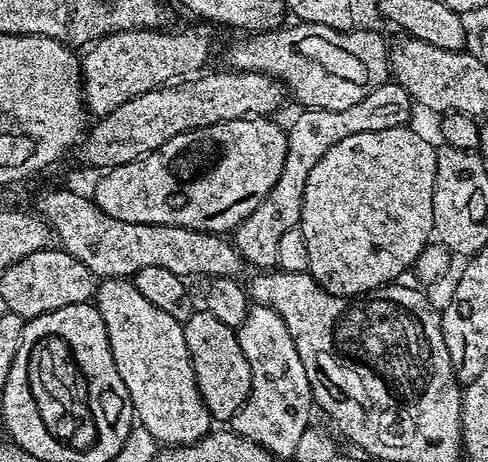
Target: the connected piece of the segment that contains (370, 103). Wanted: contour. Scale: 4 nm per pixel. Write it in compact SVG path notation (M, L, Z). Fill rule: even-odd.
M387 82L374 88L368 98L360 98L356 106L348 106L348 110L320 110L308 108L299 111L294 125L289 125L288 139L290 149L286 151L284 170L272 186L268 198L240 222L240 226L232 233L232 243L238 249L247 265L255 264L258 270L270 270L277 265L276 254L280 247L280 238L288 234L288 230L299 227L300 210L304 198L304 182L308 182L308 170L336 146L336 142L348 138L348 134L364 134L368 130L388 130L409 125L412 101L410 96L397 82Z

